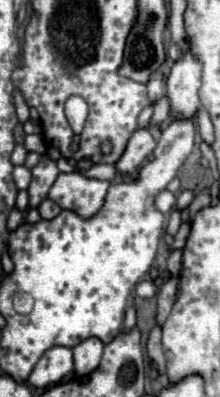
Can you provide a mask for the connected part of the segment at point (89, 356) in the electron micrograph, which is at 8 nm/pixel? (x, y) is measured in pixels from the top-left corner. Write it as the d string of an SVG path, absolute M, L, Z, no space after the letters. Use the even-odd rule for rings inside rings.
M89 337L73 347L73 359L75 359L75 375L85 379L91 371L97 369L103 353L103 341Z

